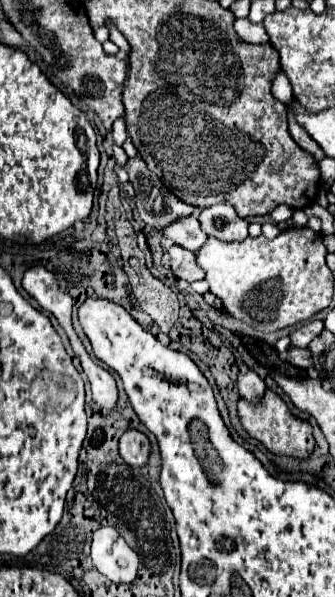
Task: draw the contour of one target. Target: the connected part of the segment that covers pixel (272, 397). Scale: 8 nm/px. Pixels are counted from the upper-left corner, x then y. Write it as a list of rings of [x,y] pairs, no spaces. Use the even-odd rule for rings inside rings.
[[[267,390],[263,400],[257,404],[251,404],[247,400],[239,400],[239,418],[243,428],[255,438],[259,440],[269,452],[273,454],[281,454],[281,456],[291,456],[297,460],[307,460],[315,448],[315,440],[311,434],[311,426],[299,418],[295,418],[293,414],[289,414],[287,404],[281,400],[279,394],[275,394],[273,390]]]

